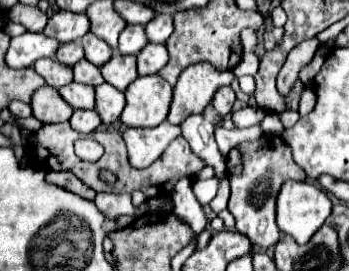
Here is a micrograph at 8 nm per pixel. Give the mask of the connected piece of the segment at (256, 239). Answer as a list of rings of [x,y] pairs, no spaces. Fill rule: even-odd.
[[[263,133],[257,141],[233,147],[227,155],[227,169],[231,183],[229,211],[235,217],[235,227],[251,241],[253,249],[265,251],[267,247],[275,245],[281,237],[279,227],[275,223],[275,197],[279,193],[279,187],[287,179],[305,181],[305,171],[293,161],[287,143],[279,135],[267,135],[267,133]],[[237,153],[241,153],[239,165],[237,165]]]

